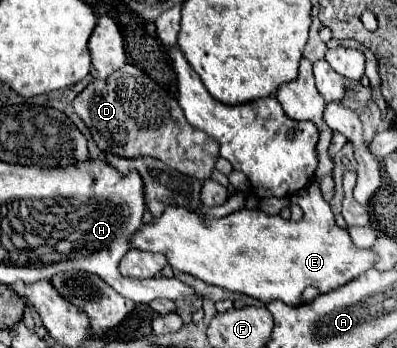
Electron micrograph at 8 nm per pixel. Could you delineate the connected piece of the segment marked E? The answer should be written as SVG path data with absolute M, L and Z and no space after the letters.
M316 182L304 186L304 190L296 192L291 197L291 203L296 203L303 211L303 216L298 222L282 220L280 216L270 216L260 210L238 210L226 218L208 218L192 210L184 210L178 206L168 206L160 218L154 218L152 224L144 224L134 236L130 246L146 252L162 252L168 258L168 264L174 270L192 274L208 284L240 292L262 302L282 300L284 304L298 306L304 288L314 286L318 292L336 290L350 280L358 278L362 272L376 264L376 252L372 248L356 248L348 230L336 226L334 214L330 204L322 198L322 192Z

